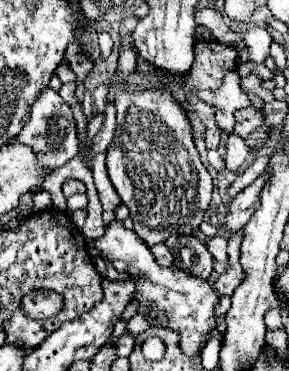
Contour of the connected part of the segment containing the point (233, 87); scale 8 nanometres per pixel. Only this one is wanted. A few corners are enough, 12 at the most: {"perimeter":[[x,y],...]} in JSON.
{"perimeter":[[240,75],[224,77],[220,91],[200,91],[198,97],[216,107],[222,133],[234,131],[234,111],[250,99],[240,89]]}

